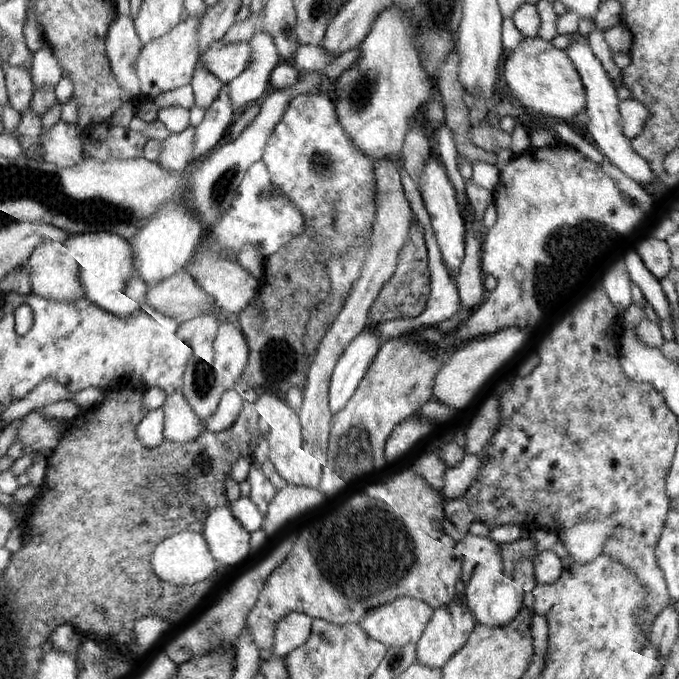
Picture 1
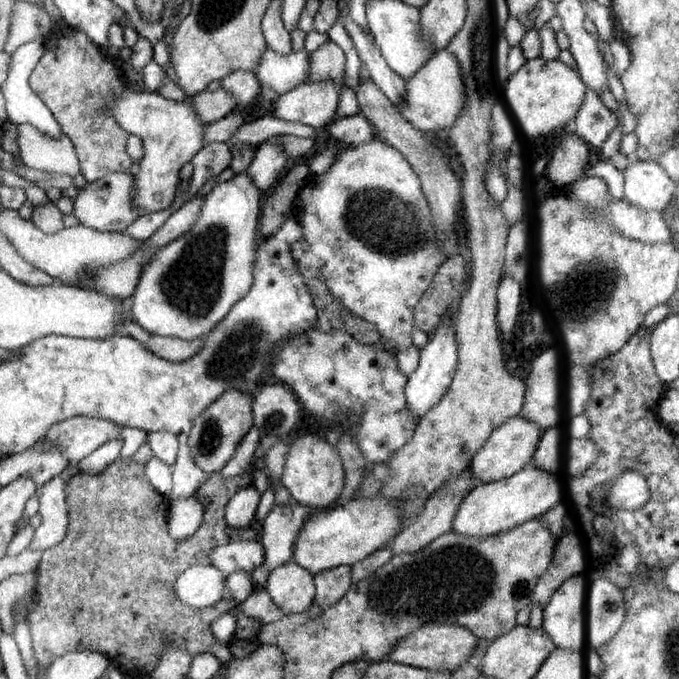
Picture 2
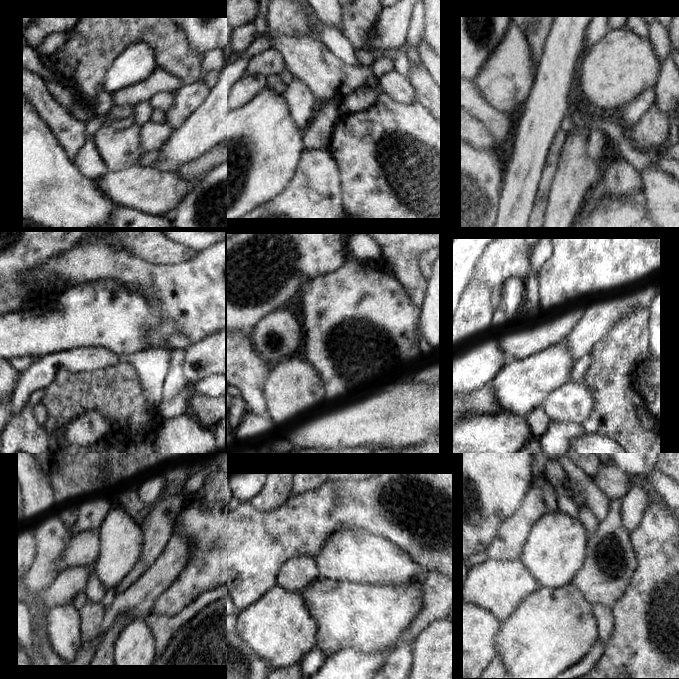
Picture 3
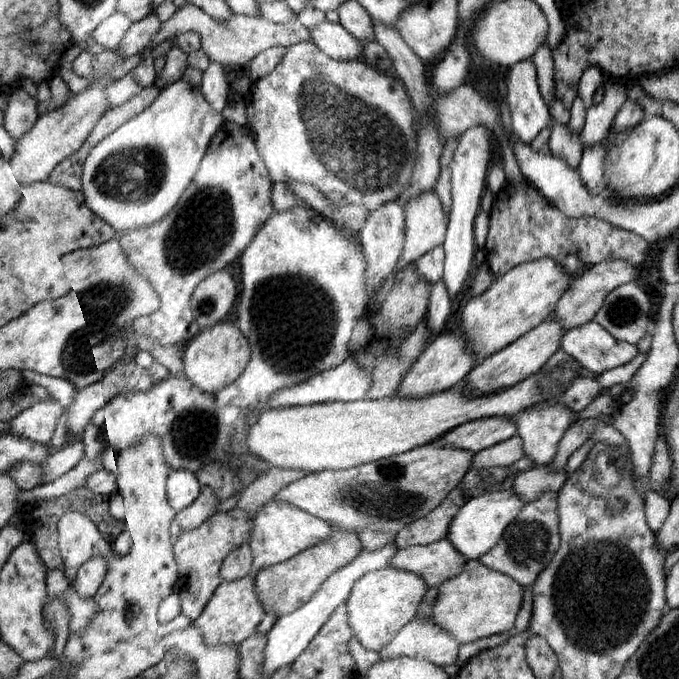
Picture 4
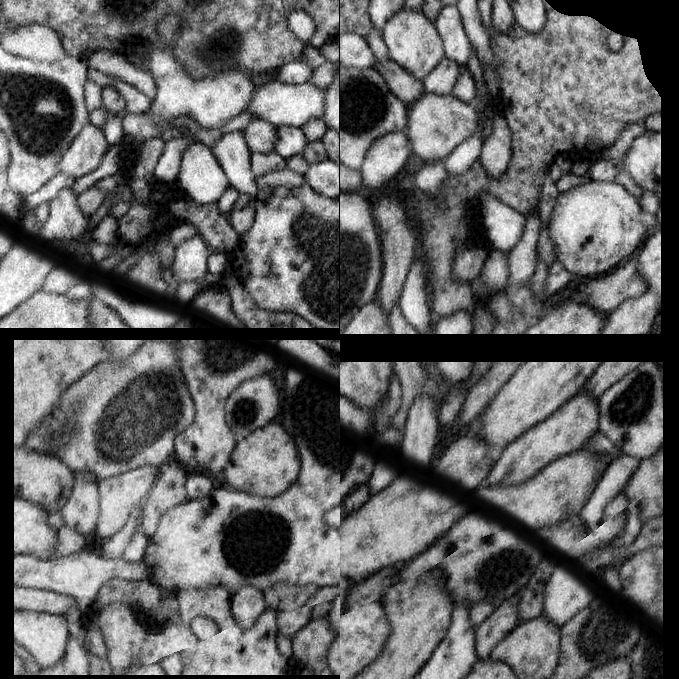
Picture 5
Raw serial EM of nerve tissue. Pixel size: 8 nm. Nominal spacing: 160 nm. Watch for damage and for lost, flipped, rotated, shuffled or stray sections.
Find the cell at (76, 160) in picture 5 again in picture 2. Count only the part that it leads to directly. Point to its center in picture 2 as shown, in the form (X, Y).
(212, 106)

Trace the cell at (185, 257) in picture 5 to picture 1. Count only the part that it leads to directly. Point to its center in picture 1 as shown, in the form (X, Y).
(251, 85)

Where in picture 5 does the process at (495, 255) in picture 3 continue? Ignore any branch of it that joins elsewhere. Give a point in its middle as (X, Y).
(366, 374)

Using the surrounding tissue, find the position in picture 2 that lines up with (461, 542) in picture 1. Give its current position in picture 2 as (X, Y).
(553, 593)

